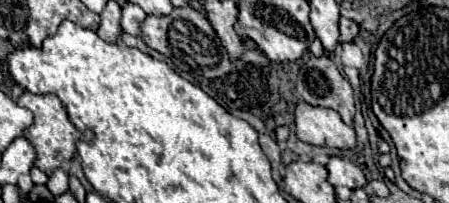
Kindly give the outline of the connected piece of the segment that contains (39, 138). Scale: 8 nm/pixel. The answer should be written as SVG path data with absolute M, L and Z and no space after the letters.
M24 91L20 95L20 99L16 101L20 107L26 107L34 113L34 123L24 131L24 137L32 143L34 151L36 151L36 159L34 159L34 165L44 171L46 175L52 175L52 171L56 167L60 167L64 161L72 159L74 151L76 151L76 141L82 137L74 125L68 121L68 115L66 115L66 109L62 105L62 101L54 95L34 95L34 93L28 93Z

